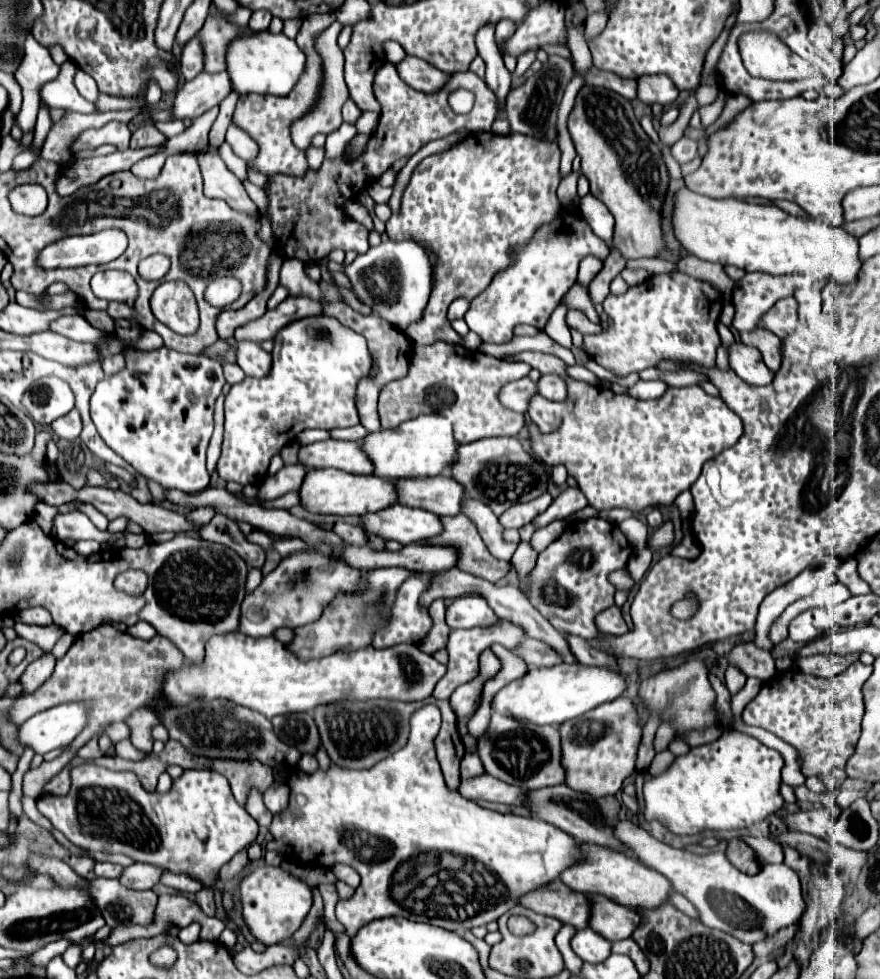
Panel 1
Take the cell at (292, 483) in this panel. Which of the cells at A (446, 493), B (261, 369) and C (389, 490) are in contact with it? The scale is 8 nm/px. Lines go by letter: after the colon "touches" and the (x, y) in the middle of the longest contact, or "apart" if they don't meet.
A: apart
B: apart
C: touches (303, 479)

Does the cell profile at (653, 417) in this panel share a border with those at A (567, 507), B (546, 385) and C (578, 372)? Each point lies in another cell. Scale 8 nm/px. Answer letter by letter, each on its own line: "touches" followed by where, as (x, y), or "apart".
A: touches (584, 494)
B: touches (567, 387)
C: touches (582, 381)

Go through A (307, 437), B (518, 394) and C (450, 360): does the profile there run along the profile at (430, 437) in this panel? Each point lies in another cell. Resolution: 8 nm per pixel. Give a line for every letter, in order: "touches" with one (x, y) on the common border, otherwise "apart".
A: apart
B: apart
C: touches (429, 413)

